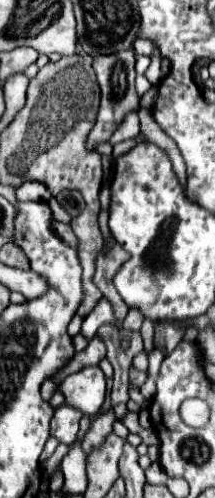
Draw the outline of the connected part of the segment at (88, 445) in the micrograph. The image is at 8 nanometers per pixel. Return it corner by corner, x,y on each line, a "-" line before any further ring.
112,411
92,419
92,427
90,427
90,431
88,431
88,435
86,435
84,443
82,443
82,449
84,449
86,457
90,457
90,453
94,449
104,445
106,437
112,433
112,423
114,423
114,413

